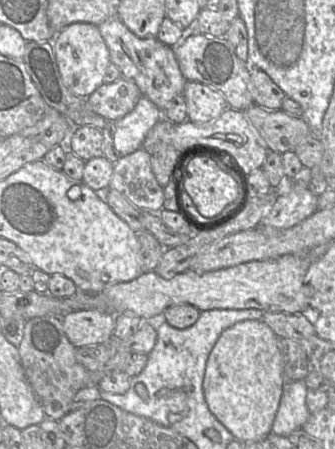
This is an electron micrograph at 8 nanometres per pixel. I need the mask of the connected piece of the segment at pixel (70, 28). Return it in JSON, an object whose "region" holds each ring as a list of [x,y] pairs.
{"region":[[[76,22],[68,25],[52,38],[57,66],[65,86],[75,95],[87,98],[104,82],[104,75],[111,63],[108,47],[97,25]]]}

